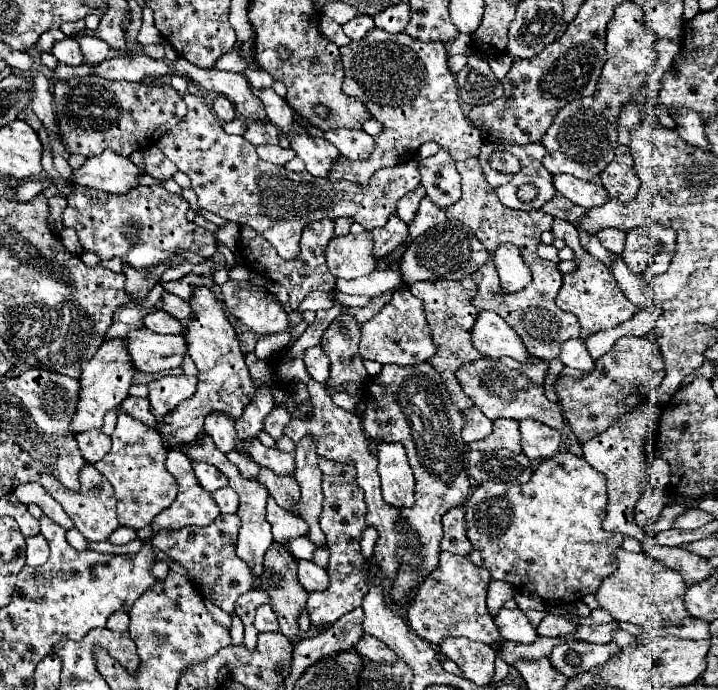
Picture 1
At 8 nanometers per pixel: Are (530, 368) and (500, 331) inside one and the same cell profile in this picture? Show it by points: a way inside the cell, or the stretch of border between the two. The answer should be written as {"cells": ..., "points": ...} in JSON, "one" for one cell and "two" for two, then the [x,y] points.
{"cells":"two","points":[[500,359],[503,357],[510,357],[519,360],[520,362],[526,363],[526,360],[529,358],[529,355]]}

